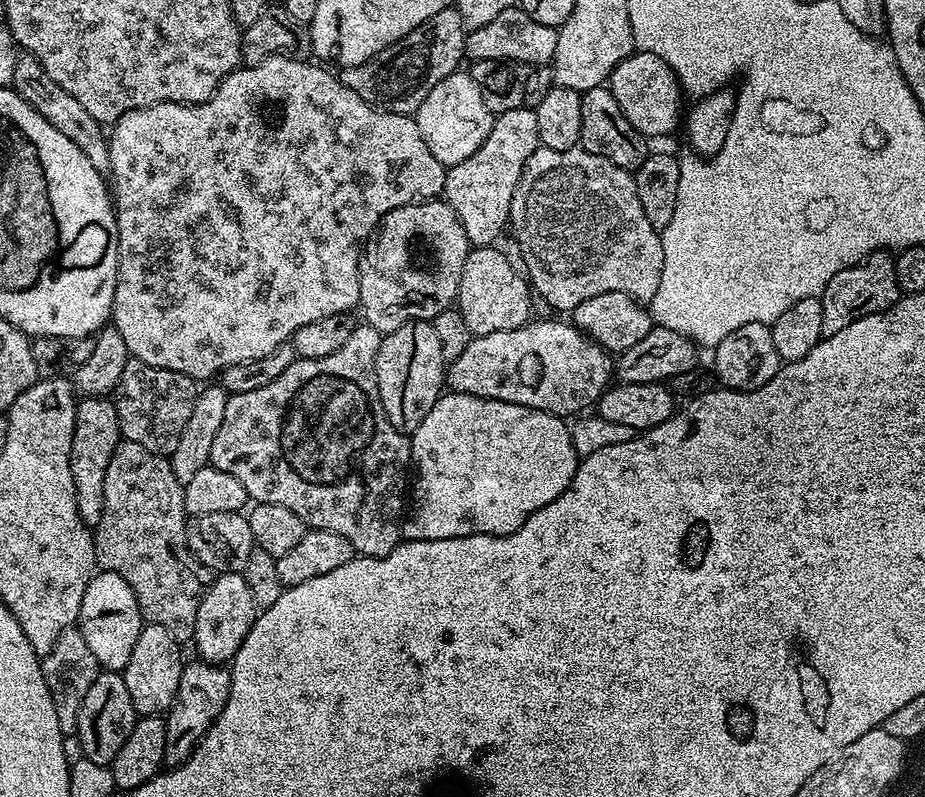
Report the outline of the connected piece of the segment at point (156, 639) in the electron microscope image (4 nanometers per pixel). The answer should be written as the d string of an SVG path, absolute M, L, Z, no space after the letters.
M145 623L144 629L138 634L138 642L134 642L134 654L130 654L130 662L126 662L122 675L126 690L130 690L130 702L134 702L140 716L167 713L176 701L186 663L185 657L180 657L180 648L181 641L176 640L166 626Z

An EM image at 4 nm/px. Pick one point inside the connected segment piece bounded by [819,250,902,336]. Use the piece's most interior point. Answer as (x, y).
(869, 287)

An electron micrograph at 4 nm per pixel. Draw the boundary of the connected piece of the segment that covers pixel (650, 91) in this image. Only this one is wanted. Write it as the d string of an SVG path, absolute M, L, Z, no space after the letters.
M636 50L625 60L618 62L610 77L610 87L614 98L618 98L618 106L622 106L622 114L626 114L626 118L630 118L632 125L646 138L668 136L679 124L681 127L686 103L684 104L685 97L682 95L680 82L670 65L662 62L662 58L652 52Z

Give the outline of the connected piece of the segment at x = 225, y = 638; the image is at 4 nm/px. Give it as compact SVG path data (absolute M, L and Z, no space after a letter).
M239 572L219 573L219 575L205 587L204 597L200 599L198 618L194 622L194 634L192 635L194 645L196 644L195 655L208 664L227 665L232 657L235 656L236 651L242 646L246 634L250 634L252 624L255 622L257 615L258 609L254 602L254 594L250 594L250 586L246 582L246 578L243 574Z

